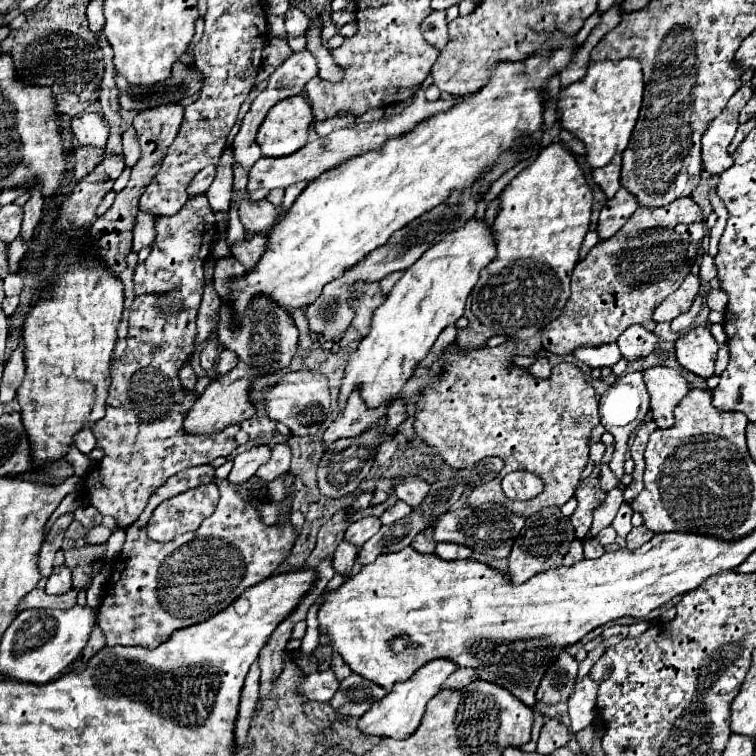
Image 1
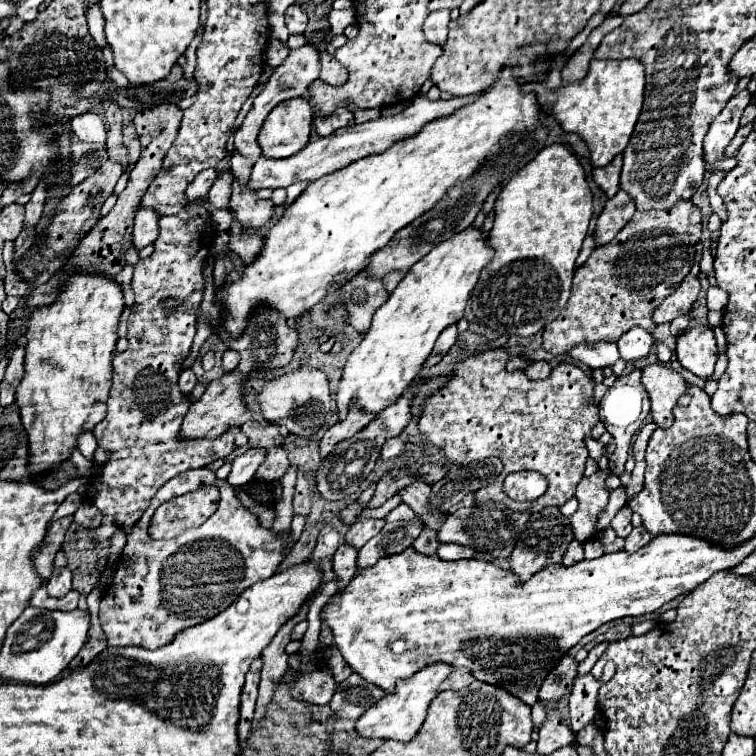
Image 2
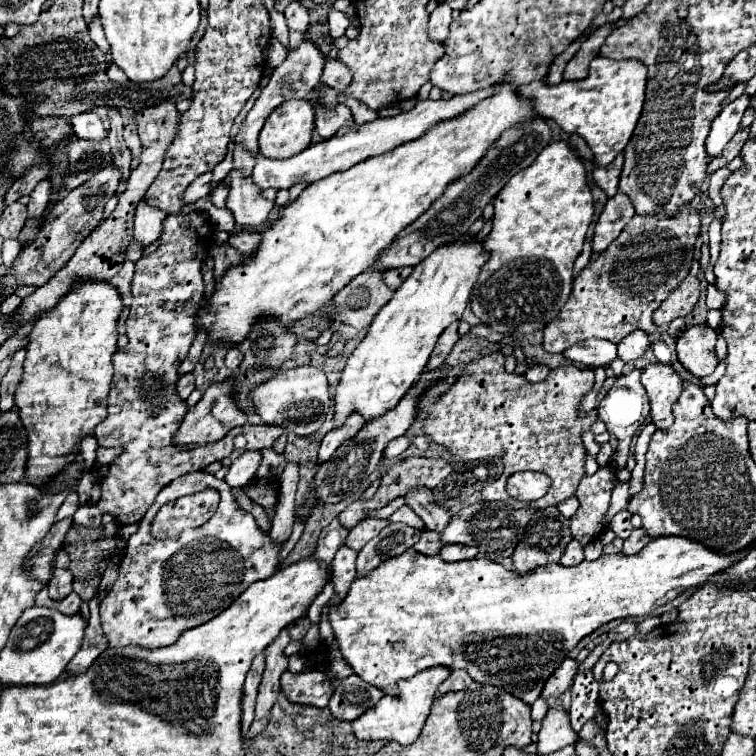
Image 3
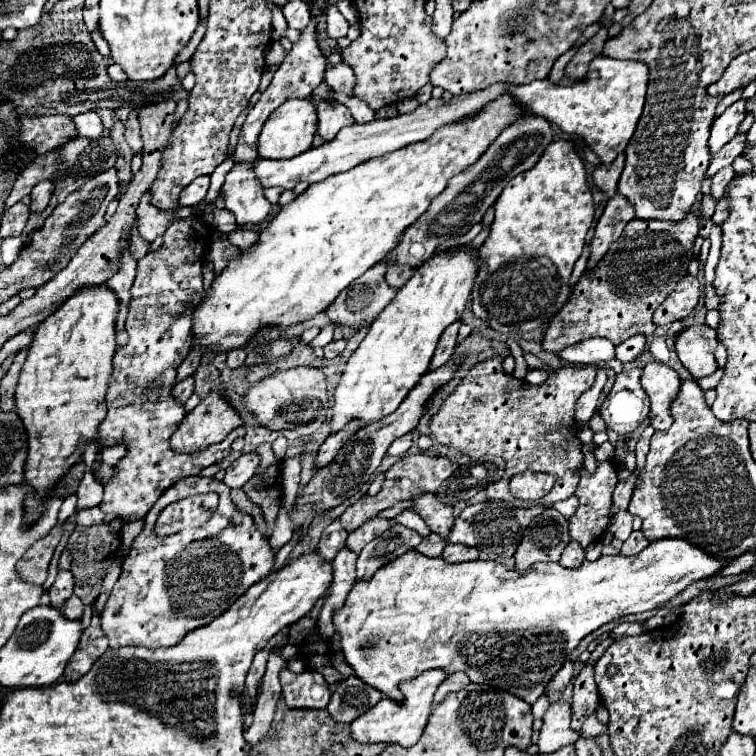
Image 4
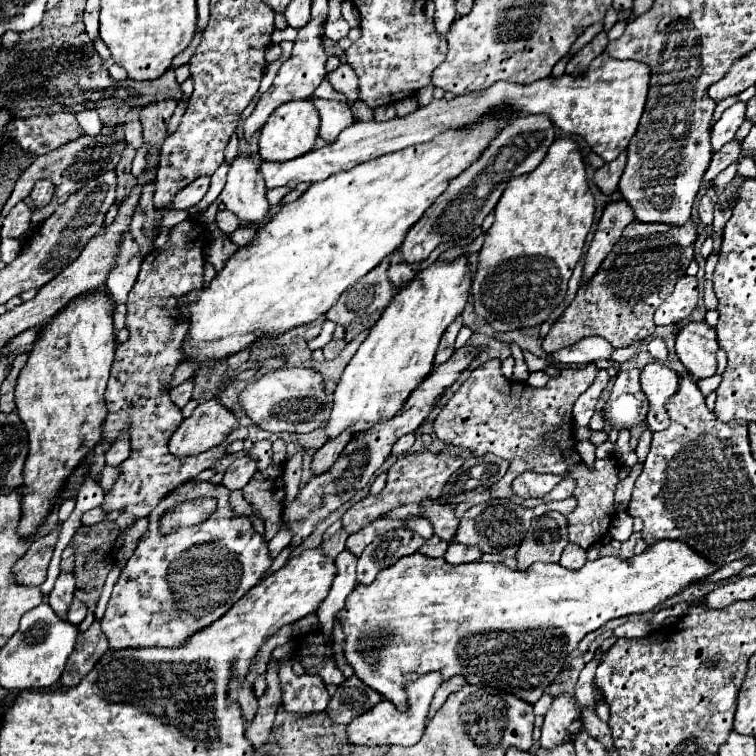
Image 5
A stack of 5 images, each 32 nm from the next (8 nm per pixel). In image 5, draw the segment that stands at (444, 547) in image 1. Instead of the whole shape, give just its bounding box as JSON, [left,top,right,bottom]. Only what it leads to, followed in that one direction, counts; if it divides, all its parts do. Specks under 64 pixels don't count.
[444,544,482,564]

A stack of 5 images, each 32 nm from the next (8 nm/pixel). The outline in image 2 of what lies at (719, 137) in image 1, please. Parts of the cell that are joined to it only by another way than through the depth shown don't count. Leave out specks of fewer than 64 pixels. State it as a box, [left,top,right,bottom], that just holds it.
[704,88,752,172]

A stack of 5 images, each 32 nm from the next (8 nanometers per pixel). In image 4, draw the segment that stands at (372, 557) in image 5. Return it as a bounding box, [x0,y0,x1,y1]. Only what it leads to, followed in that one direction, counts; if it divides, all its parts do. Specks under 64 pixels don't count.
[358,524,422,580]

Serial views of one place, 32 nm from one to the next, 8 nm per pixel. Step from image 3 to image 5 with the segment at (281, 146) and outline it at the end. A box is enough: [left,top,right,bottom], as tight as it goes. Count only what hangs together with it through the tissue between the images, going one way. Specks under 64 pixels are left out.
[260,100,318,162]

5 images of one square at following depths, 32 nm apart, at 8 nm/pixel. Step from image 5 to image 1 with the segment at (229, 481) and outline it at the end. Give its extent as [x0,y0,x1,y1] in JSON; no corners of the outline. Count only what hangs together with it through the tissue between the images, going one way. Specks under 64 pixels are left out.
[228,444,272,484]

